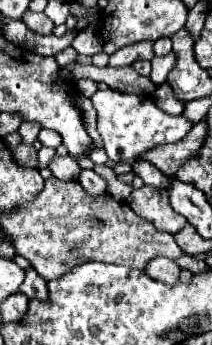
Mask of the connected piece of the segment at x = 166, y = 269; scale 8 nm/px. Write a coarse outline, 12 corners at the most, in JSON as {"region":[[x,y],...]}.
{"region":[[164,257],[152,259],[146,273],[152,279],[178,283],[180,267]]}

